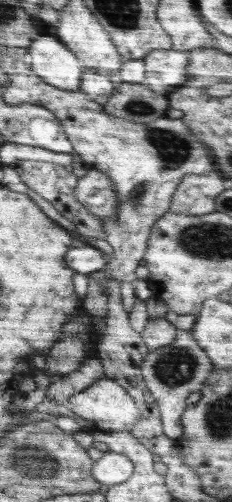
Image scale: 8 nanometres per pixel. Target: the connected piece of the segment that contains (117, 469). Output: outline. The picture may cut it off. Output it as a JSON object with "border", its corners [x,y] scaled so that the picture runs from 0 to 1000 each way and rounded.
{"border":[[[466,898],[418,914],[397,942],[440,964],[487,968],[552,956],[573,946],[578,932],[582,926],[556,910]]]}

